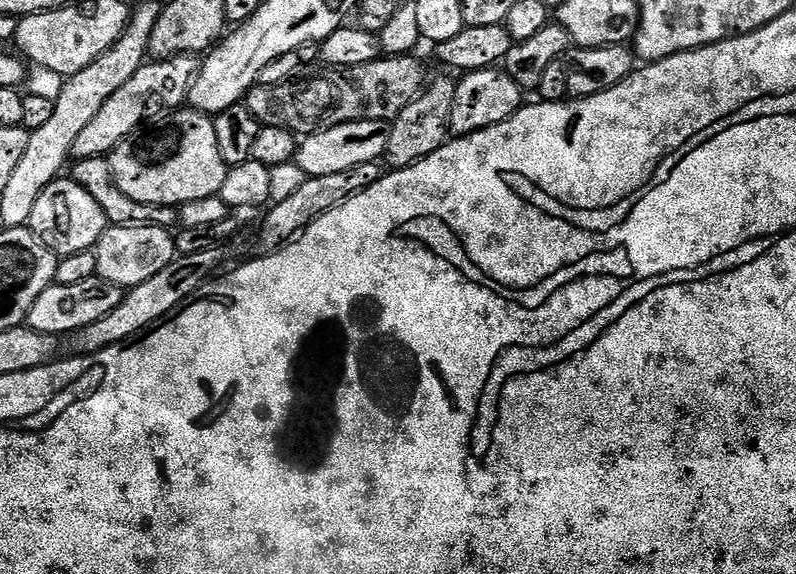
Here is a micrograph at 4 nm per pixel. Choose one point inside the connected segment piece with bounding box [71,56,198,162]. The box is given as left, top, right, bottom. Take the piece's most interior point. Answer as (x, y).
(160, 86)

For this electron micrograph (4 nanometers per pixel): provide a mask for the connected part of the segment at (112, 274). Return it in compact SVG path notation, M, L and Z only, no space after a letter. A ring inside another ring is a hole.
M154 225L138 226L137 228L105 228L100 241L94 249L96 253L96 276L99 279L117 284L122 290L127 290L154 278L158 270L166 270L170 262L175 260L176 236L167 228L156 228Z

